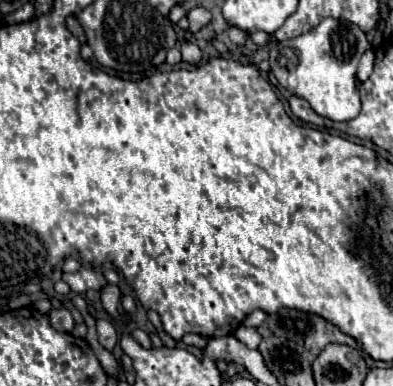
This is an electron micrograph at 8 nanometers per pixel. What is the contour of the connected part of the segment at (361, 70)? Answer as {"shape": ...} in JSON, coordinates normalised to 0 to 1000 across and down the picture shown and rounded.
{"shape":[[[936,127],[921,142],[908,179],[908,199],[919,215],[931,210],[941,199],[941,192],[947,192],[952,158],[954,137],[947,127]]]}

